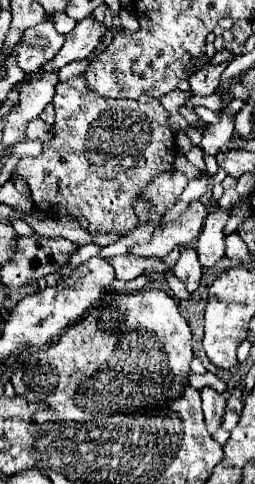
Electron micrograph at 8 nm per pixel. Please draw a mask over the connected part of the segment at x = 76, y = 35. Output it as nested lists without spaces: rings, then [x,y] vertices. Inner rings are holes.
[[[84,18],[76,24],[76,28],[66,36],[66,44],[60,48],[60,52],[48,62],[46,70],[60,70],[62,66],[86,58],[100,42],[102,36],[102,24],[96,18]]]

